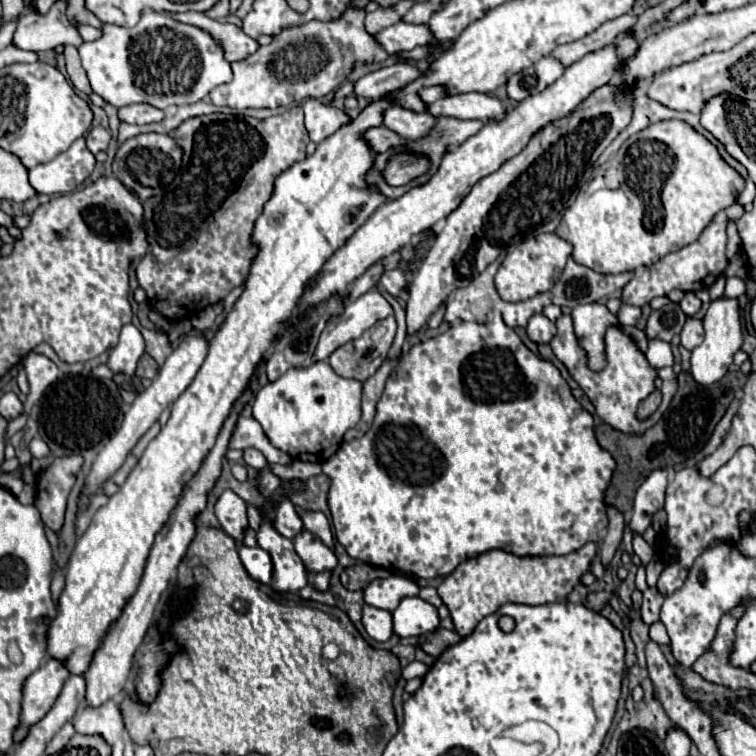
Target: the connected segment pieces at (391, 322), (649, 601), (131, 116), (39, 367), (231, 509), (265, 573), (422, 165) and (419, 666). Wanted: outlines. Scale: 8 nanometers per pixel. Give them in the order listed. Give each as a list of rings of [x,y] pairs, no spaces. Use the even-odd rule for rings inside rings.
[[[387,317],[369,327],[359,339],[335,349],[329,355],[329,365],[341,377],[365,381],[387,359],[397,331],[395,317]]]
[[[649,587],[643,593],[643,605],[641,605],[641,619],[651,625],[659,621],[659,611],[663,605],[663,595],[657,591],[657,587]]]
[[[139,103],[139,105],[125,105],[119,109],[119,119],[125,123],[135,123],[135,125],[145,125],[145,123],[155,123],[163,119],[163,111],[147,105],[147,103]]]
[[[29,353],[23,359],[23,367],[27,371],[29,391],[31,391],[27,395],[27,403],[24,403],[24,411],[25,415],[27,415],[31,411],[31,407],[42,399],[46,389],[49,387],[49,383],[53,383],[53,379],[57,379],[59,369],[51,359],[47,359],[41,353]]]
[[[231,489],[223,491],[213,507],[223,531],[231,535],[235,541],[243,539],[243,529],[247,527],[247,513],[245,513],[245,501],[235,495]]]
[[[241,545],[239,547],[239,557],[247,569],[247,573],[259,581],[259,583],[273,583],[273,561],[271,561],[271,555],[259,547],[251,549],[251,547],[245,547]]]
[[[399,153],[389,159],[385,169],[385,179],[389,185],[405,185],[411,179],[423,175],[429,169],[429,161],[415,157],[411,153]]]
[[[414,660],[402,669],[402,677],[405,680],[410,680],[416,677],[423,678],[428,671],[428,666],[418,660]]]

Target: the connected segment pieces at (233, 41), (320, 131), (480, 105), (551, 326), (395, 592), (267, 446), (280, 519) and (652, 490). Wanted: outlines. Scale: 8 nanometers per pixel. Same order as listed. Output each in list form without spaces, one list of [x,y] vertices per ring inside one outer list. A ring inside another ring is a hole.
[[[187,11],[181,15],[173,15],[173,17],[181,23],[189,23],[189,25],[195,25],[195,27],[209,31],[221,43],[221,47],[225,51],[225,59],[231,63],[245,59],[247,55],[251,55],[259,47],[259,43],[255,39],[251,39],[249,35],[245,35],[241,31],[241,27],[231,25],[231,23],[217,23],[217,21],[209,19],[205,13]]]
[[[307,99],[303,103],[305,111],[305,127],[309,131],[311,141],[321,143],[325,137],[335,133],[341,125],[349,123],[349,117],[331,105],[323,105],[317,99]]]
[[[425,87],[421,89],[421,99],[429,103],[429,113],[435,117],[455,117],[463,121],[479,119],[487,123],[501,121],[507,115],[505,103],[485,93],[445,95],[443,87]]]
[[[533,315],[533,319],[529,319],[529,325],[527,325],[527,335],[533,343],[537,345],[547,345],[551,343],[553,335],[556,335],[557,329],[555,323],[551,323],[545,315]]]
[[[389,575],[385,579],[375,579],[365,587],[365,603],[377,609],[395,611],[401,599],[415,597],[419,593],[419,587],[403,577],[403,575]]]
[[[239,415],[237,417],[237,423],[235,423],[235,429],[233,429],[233,435],[229,439],[229,449],[241,449],[241,445],[251,445],[255,449],[259,449],[269,463],[289,463],[291,457],[285,455],[283,451],[275,449],[269,439],[265,437],[261,425],[253,419],[253,417],[243,417]]]
[[[281,499],[275,515],[275,527],[287,539],[295,539],[303,531],[303,521],[289,499]]]
[[[655,469],[641,483],[635,495],[635,507],[631,517],[631,529],[635,533],[643,533],[651,525],[651,515],[663,509],[667,489],[667,469]]]

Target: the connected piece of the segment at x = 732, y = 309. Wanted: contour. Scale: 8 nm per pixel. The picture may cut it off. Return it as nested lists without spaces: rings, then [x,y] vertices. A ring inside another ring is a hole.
[[[719,297],[717,301],[711,301],[709,311],[703,317],[703,325],[705,325],[705,341],[691,351],[691,377],[699,385],[711,385],[727,373],[729,365],[733,363],[733,355],[743,345],[737,301],[735,299],[723,299],[723,297]]]

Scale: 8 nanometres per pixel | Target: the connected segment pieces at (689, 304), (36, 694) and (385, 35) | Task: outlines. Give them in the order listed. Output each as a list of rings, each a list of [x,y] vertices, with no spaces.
[[[685,293],[685,297],[679,301],[679,307],[685,315],[695,315],[701,309],[701,299],[695,293]]]
[[[49,659],[33,675],[29,675],[23,687],[21,727],[17,729],[15,743],[19,743],[27,735],[27,729],[53,707],[67,677],[69,671],[63,667],[63,663],[57,663],[55,659]]]
[[[399,21],[391,27],[385,27],[383,31],[379,31],[377,41],[385,47],[385,51],[389,55],[399,55],[403,51],[411,51],[415,47],[425,47],[425,45],[433,45],[435,37],[429,29],[429,25],[421,23],[421,25],[413,25],[413,23],[405,23]]]

